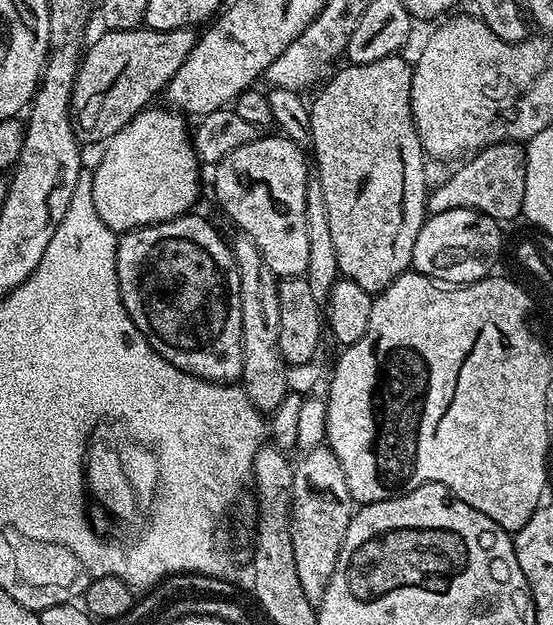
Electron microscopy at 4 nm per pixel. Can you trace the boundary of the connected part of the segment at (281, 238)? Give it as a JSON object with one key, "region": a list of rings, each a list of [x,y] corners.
{"region":[[[275,133],[269,139],[258,137],[234,149],[214,167],[216,199],[220,202],[221,209],[240,226],[239,230],[243,234],[251,237],[254,245],[258,245],[266,265],[270,265],[277,277],[300,277],[307,269],[309,242],[306,223],[306,177],[309,166],[310,159],[303,146]]]}

